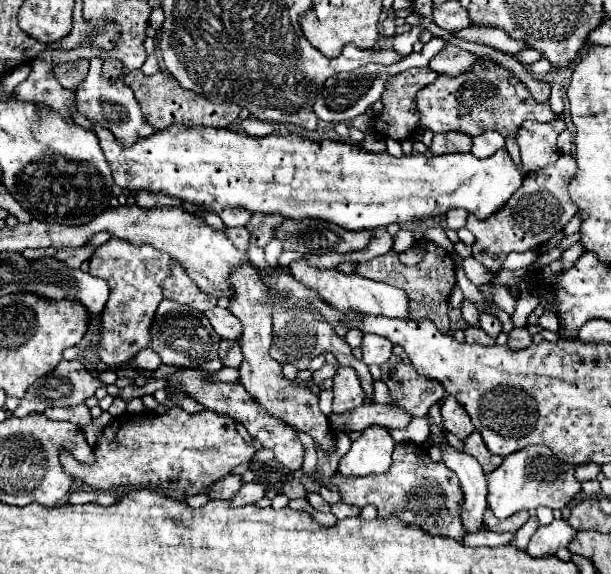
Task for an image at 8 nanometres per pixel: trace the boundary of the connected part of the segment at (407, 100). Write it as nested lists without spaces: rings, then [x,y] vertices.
[[[408,69],[392,75],[382,95],[384,111],[376,117],[376,131],[382,137],[402,141],[416,129],[416,93],[436,81],[438,73],[432,69]]]

